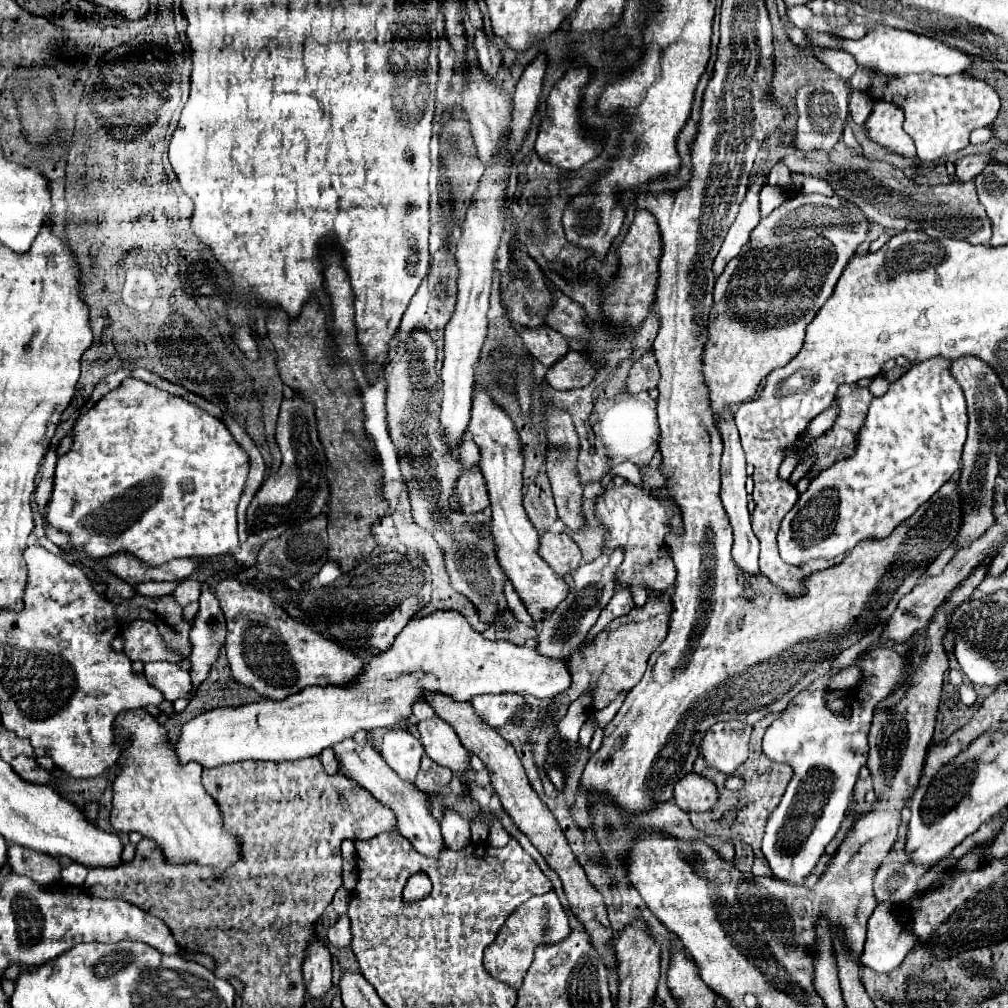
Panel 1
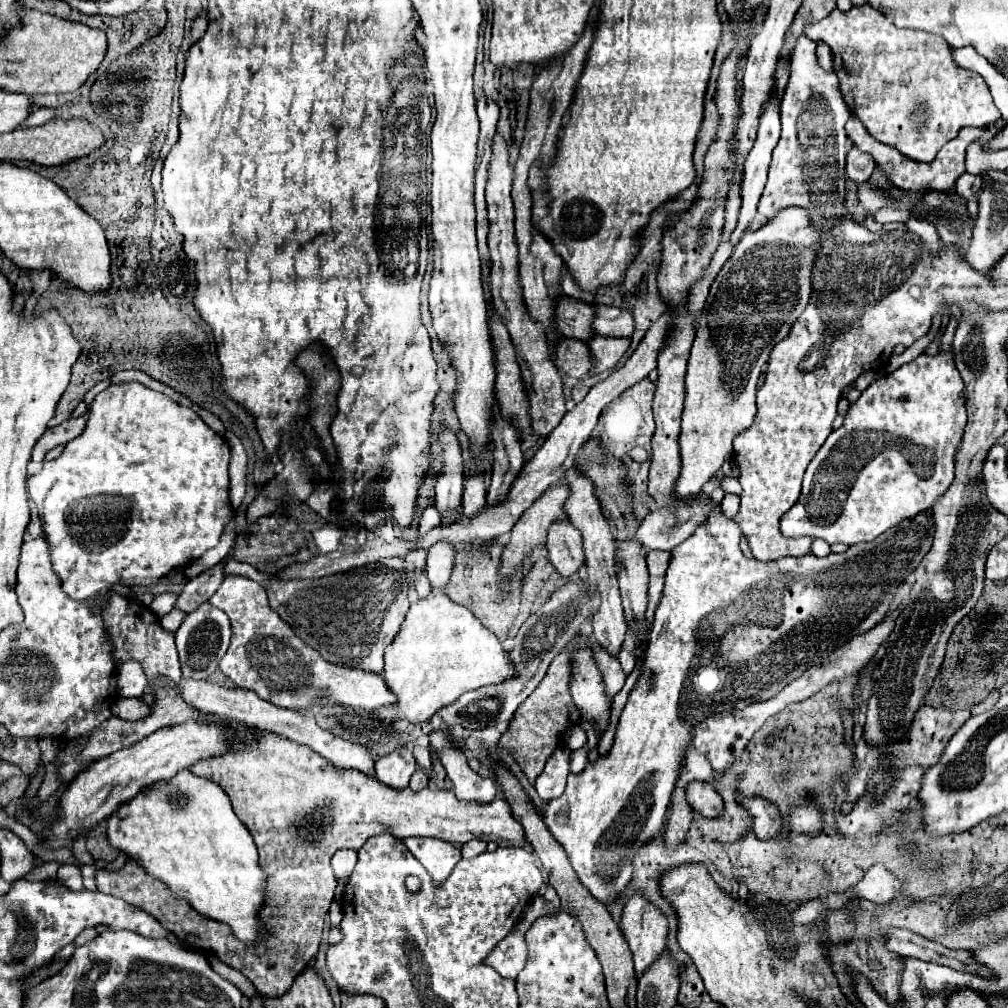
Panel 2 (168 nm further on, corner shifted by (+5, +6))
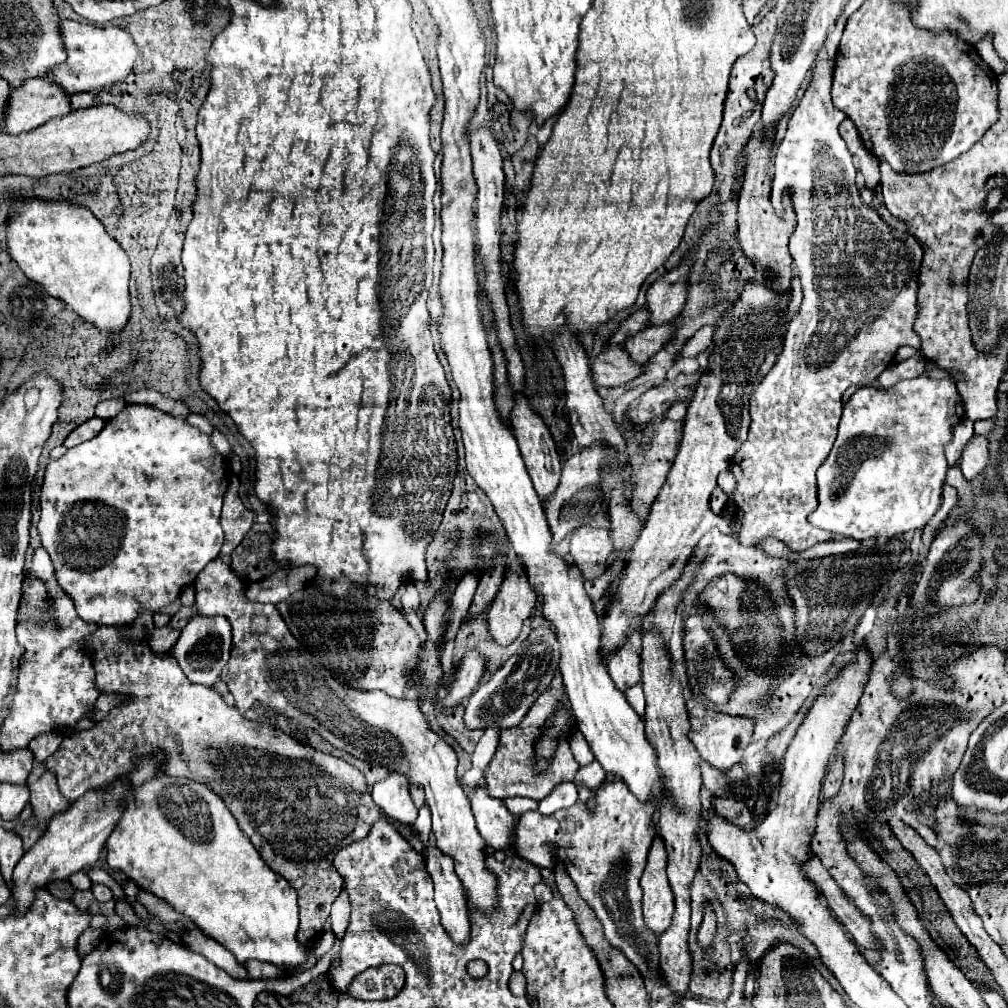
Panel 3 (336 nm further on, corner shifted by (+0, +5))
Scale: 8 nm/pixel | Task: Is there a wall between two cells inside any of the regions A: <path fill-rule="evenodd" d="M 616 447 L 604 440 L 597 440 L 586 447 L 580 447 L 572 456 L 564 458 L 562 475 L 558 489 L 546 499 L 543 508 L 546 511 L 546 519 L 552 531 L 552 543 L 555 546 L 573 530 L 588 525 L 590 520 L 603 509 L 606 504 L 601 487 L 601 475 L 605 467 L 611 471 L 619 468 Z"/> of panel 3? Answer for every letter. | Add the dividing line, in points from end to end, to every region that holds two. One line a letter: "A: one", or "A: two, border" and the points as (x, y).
A: one

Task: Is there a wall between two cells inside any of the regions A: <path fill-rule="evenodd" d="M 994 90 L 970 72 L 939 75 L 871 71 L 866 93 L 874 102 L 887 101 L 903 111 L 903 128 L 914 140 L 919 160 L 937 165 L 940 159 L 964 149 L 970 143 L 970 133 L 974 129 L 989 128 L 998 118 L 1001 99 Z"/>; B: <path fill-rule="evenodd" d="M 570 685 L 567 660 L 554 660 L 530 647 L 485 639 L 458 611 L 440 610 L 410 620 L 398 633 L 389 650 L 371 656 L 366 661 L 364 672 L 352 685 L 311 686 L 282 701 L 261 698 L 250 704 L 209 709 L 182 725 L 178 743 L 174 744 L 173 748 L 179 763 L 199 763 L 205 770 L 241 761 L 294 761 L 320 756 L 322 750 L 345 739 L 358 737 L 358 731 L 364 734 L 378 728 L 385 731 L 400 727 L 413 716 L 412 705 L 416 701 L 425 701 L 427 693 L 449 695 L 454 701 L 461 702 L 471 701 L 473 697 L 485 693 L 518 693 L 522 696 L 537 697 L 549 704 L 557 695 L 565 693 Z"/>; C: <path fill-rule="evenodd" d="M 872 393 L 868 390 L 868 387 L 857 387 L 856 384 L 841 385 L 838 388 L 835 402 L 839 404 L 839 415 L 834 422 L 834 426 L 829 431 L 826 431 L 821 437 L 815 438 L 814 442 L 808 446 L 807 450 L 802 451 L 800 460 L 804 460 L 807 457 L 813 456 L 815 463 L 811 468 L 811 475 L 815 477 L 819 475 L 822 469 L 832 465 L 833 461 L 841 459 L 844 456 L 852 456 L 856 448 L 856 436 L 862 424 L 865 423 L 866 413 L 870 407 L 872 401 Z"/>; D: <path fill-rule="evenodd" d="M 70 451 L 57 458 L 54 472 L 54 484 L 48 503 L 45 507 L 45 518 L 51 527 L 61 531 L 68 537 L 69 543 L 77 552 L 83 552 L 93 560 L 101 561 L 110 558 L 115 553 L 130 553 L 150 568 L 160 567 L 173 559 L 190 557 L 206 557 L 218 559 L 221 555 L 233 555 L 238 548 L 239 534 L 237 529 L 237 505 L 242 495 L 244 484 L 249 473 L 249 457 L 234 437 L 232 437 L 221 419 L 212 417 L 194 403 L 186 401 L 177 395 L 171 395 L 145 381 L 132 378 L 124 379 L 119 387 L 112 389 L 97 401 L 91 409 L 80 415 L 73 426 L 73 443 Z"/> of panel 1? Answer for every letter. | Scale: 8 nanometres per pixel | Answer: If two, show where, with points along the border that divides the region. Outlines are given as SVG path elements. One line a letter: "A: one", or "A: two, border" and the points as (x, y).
A: one
B: one
C: one
D: one

